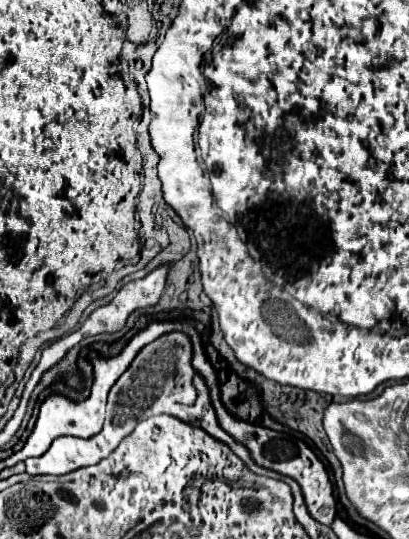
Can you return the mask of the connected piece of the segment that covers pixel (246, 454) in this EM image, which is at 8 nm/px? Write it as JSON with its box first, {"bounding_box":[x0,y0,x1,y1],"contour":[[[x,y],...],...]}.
{"bounding_box":[25,332,279,480],"contour":[[[167,332],[167,334],[159,336],[157,340],[149,342],[135,356],[133,364],[123,372],[121,380],[117,380],[117,384],[111,388],[103,430],[91,438],[85,438],[85,440],[69,438],[69,436],[57,438],[43,456],[25,460],[27,474],[61,476],[61,474],[67,474],[67,472],[77,470],[81,466],[97,464],[99,460],[107,458],[125,436],[129,436],[133,432],[137,422],[151,418],[155,414],[171,414],[171,416],[175,416],[183,422],[189,422],[193,426],[201,424],[201,428],[205,432],[209,432],[213,438],[225,442],[255,474],[265,472],[265,476],[279,480],[279,472],[257,466],[248,449],[241,442],[227,436],[227,432],[221,428],[217,414],[213,410],[213,404],[211,404],[211,396],[209,396],[209,388],[205,384],[205,378],[193,368],[191,360],[193,360],[193,346],[191,346],[191,338],[185,332]]]}

